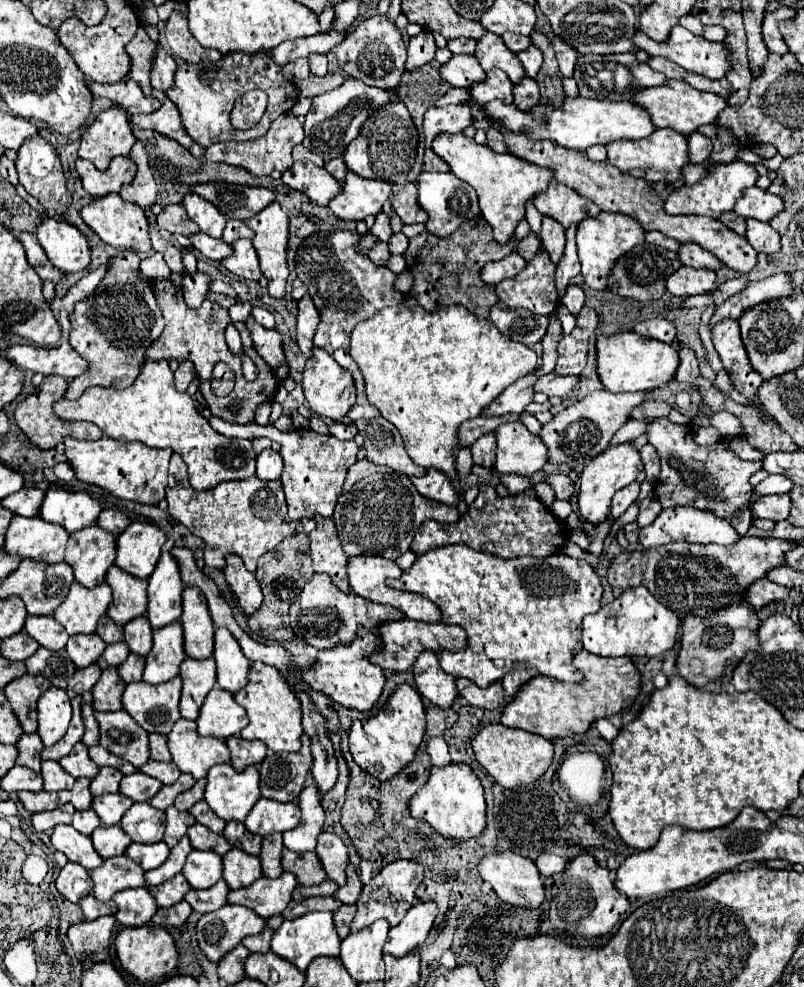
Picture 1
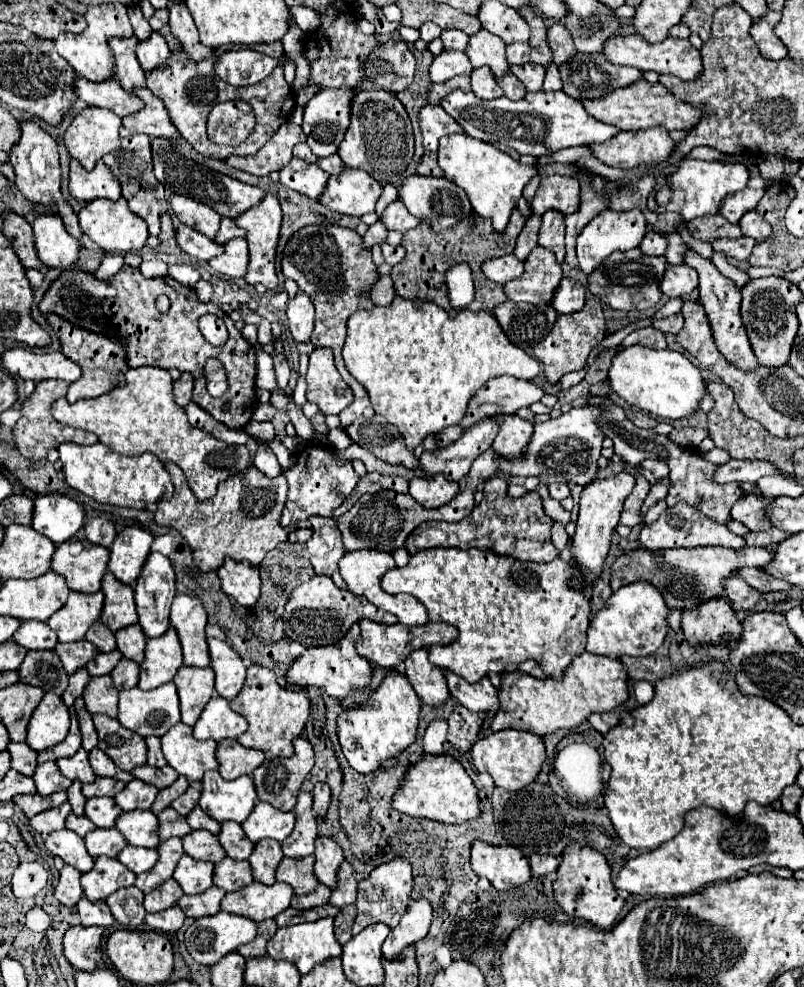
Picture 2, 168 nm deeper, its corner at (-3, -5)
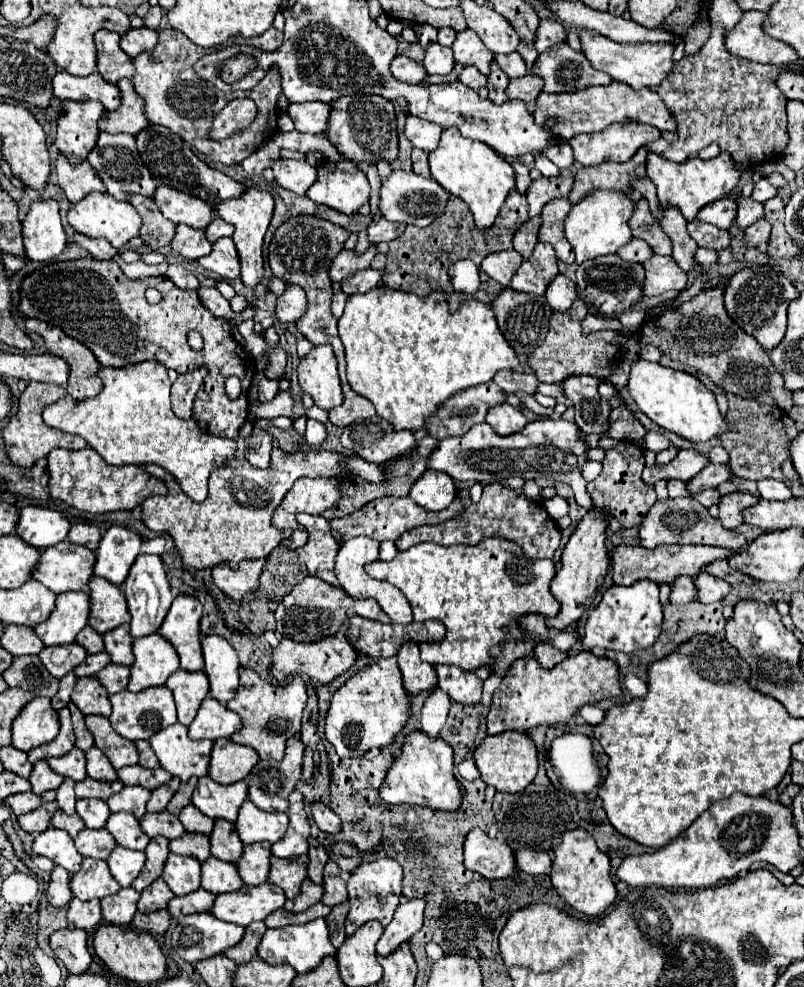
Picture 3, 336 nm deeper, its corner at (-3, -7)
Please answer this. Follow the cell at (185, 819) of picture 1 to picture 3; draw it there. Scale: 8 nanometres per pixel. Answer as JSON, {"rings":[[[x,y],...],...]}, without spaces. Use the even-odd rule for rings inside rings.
{"rings":[[[167,810],[163,812],[157,812],[157,814],[145,814],[141,818],[141,828],[145,830],[145,834],[149,838],[155,838],[155,836],[165,836],[169,840],[173,838],[181,838],[185,834],[185,828],[183,824],[179,822],[177,816],[169,814]]]}

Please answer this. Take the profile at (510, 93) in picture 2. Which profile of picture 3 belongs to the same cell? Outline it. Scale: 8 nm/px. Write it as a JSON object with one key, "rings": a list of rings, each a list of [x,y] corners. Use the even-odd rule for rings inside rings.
{"rings":[[[493,62],[491,64],[491,74],[489,74],[489,82],[487,82],[487,88],[489,88],[489,100],[501,104],[507,100],[507,82],[509,82],[509,76]]]}

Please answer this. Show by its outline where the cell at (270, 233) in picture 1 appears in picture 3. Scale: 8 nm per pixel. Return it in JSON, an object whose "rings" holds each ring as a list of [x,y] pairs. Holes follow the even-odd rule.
{"rings":[[[247,188],[245,196],[237,198],[237,200],[225,200],[221,204],[215,206],[219,216],[235,226],[235,246],[241,258],[241,280],[247,288],[255,288],[265,274],[265,262],[263,262],[263,238],[267,234],[267,228],[271,224],[273,218],[273,196],[265,190],[257,190],[257,188]]]}

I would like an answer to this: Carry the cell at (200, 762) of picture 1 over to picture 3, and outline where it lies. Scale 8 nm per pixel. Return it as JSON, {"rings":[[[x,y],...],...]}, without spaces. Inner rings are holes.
{"rings":[[[177,722],[157,732],[149,742],[161,766],[169,774],[181,778],[181,782],[189,780],[191,776],[207,776],[213,748],[211,740],[191,740],[187,726]]]}

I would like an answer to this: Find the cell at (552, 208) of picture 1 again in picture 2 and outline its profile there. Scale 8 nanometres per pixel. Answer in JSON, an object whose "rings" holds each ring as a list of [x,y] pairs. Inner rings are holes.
{"rings":[[[547,176],[541,180],[533,200],[533,214],[543,214],[547,210],[559,210],[571,214],[579,206],[579,182],[573,176]]]}

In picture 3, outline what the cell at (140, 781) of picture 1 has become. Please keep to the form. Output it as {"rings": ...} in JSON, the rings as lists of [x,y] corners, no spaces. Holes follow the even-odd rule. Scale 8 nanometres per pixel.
{"rings":[[[125,786],[121,792],[113,794],[107,804],[111,808],[111,812],[121,812],[127,810],[131,814],[135,814],[135,818],[145,816],[145,806],[151,798],[151,790],[143,788],[143,786]]]}

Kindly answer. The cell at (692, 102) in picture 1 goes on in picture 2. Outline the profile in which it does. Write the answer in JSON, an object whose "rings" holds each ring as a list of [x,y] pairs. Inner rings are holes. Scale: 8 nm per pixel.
{"rings":[[[639,78],[631,86],[613,90],[609,94],[605,94],[603,98],[581,100],[581,104],[585,106],[585,110],[589,114],[593,114],[593,118],[597,118],[599,122],[605,122],[605,124],[613,124],[619,130],[643,130],[643,128],[651,128],[651,126],[663,126],[665,130],[689,130],[701,118],[701,110],[697,110],[691,104],[685,104],[681,100],[675,100],[675,96],[669,94],[669,90],[665,90],[665,86],[649,84],[643,78]]]}

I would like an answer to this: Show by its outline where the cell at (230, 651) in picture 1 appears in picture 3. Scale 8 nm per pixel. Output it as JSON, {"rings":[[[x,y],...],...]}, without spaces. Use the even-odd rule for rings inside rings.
{"rings":[[[205,636],[203,642],[205,674],[209,678],[209,692],[221,704],[227,704],[239,688],[239,658],[231,644],[221,636]]]}

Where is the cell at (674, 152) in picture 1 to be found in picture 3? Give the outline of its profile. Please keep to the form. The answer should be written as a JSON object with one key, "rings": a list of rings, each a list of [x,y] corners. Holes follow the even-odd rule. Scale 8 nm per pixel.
{"rings":[[[611,124],[605,132],[579,134],[569,140],[575,160],[581,166],[597,166],[603,162],[627,162],[641,146],[661,138],[657,128],[649,124]]]}

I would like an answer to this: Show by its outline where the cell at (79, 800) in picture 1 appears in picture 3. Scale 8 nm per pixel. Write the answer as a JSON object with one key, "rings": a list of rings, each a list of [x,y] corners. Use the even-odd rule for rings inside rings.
{"rings":[[[65,778],[63,784],[57,788],[57,804],[67,814],[75,814],[75,802],[77,802],[77,798],[75,798],[73,786],[75,786],[75,782],[69,780],[69,778]]]}

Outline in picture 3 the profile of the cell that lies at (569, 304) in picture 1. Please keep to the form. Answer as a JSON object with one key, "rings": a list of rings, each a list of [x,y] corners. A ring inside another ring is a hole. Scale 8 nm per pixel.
{"rings":[[[559,274],[557,278],[553,278],[553,282],[549,284],[545,298],[549,302],[549,306],[555,312],[567,312],[571,308],[571,304],[577,298],[577,286],[573,280],[569,280],[567,276]]]}

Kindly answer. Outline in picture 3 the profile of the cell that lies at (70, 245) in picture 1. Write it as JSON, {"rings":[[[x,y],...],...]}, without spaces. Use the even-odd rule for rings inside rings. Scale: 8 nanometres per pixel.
{"rings":[[[55,200],[33,202],[23,220],[23,244],[29,260],[51,262],[67,246],[67,234]]]}

